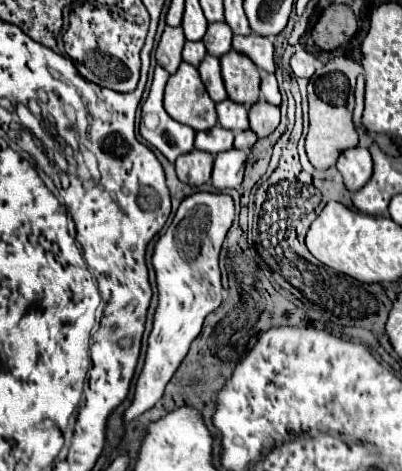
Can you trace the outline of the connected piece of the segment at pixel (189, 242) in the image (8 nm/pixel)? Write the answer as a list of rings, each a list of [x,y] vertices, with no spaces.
[[[195,193],[181,201],[171,227],[155,243],[151,261],[157,275],[159,307],[149,335],[145,367],[137,379],[139,387],[135,389],[135,399],[123,413],[125,425],[151,409],[163,397],[165,385],[185,359],[191,341],[201,333],[205,317],[221,305],[221,273],[217,259],[233,217],[235,205],[229,195]]]

